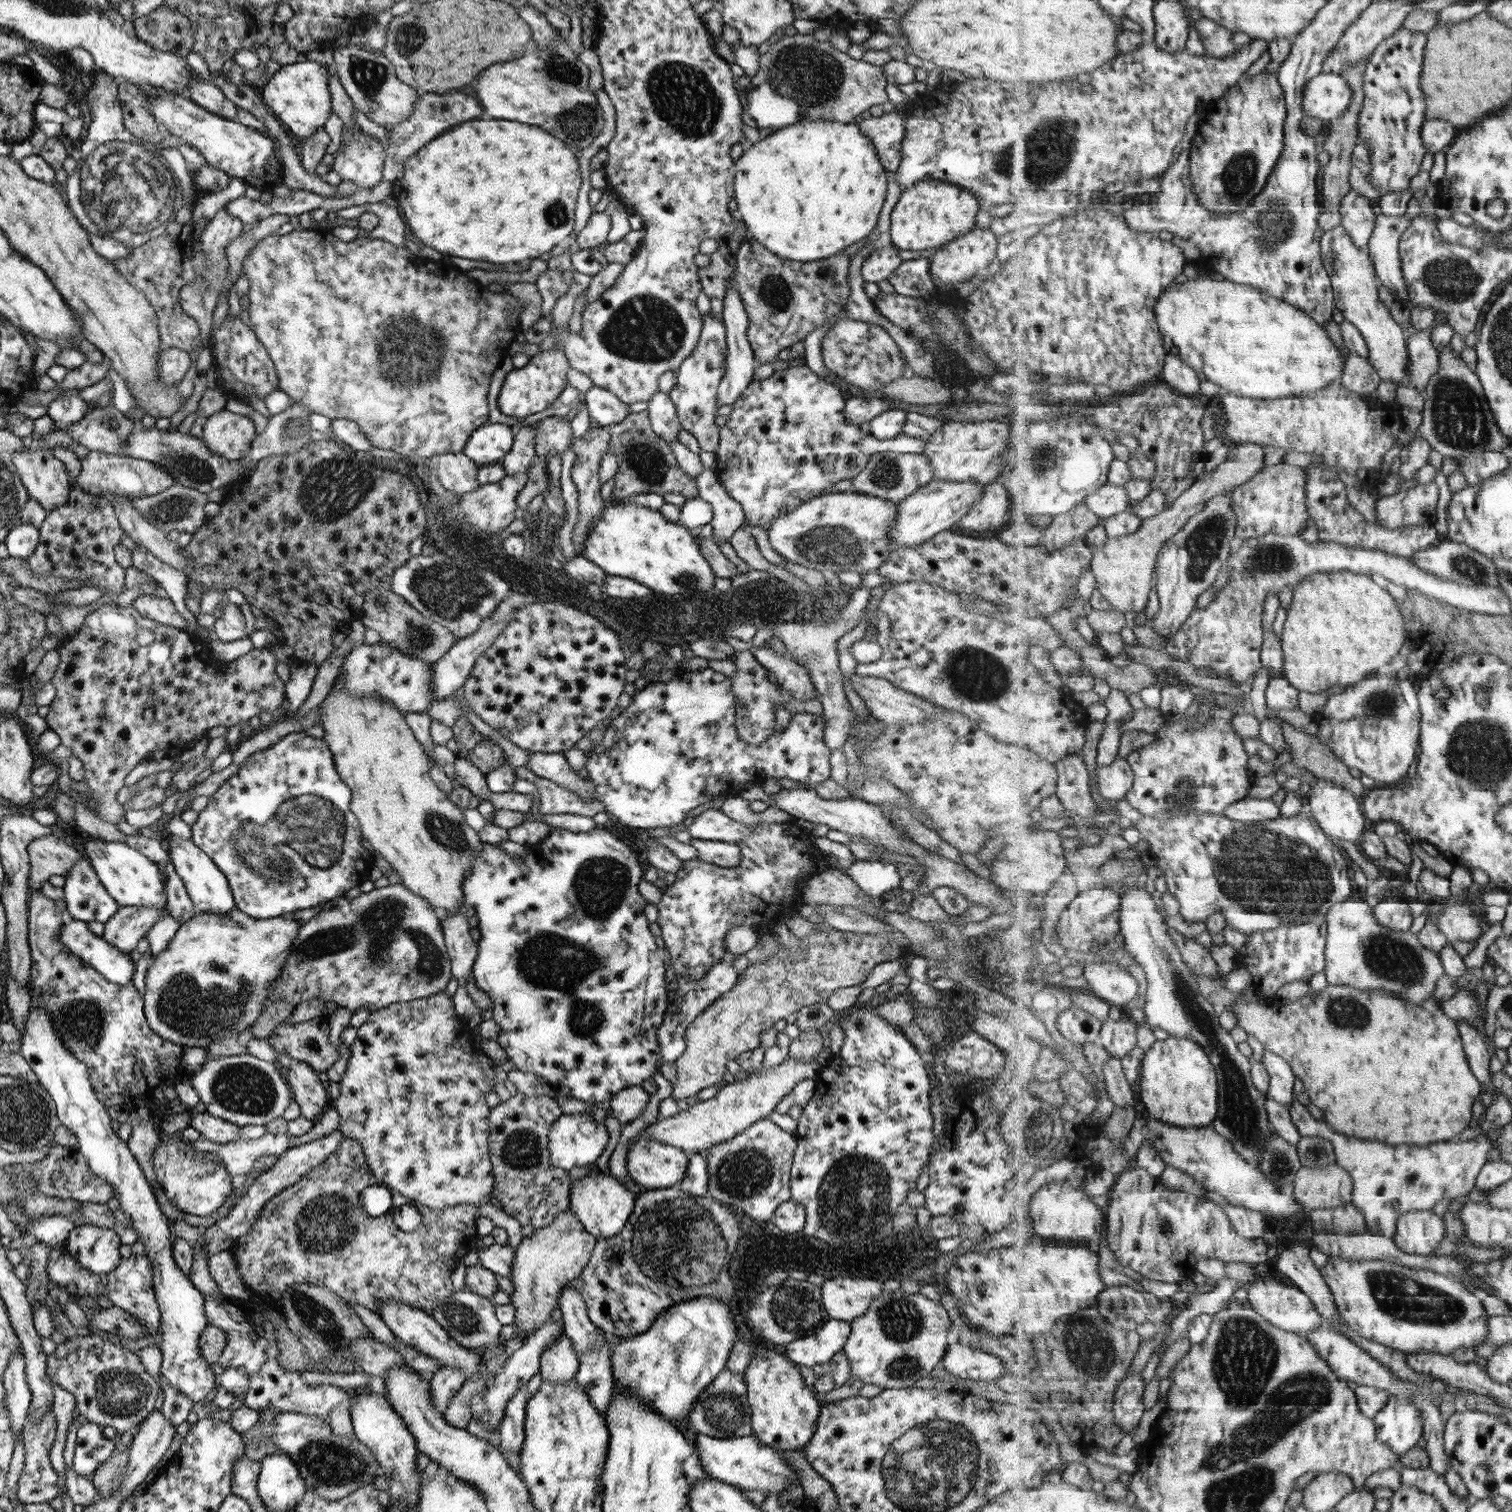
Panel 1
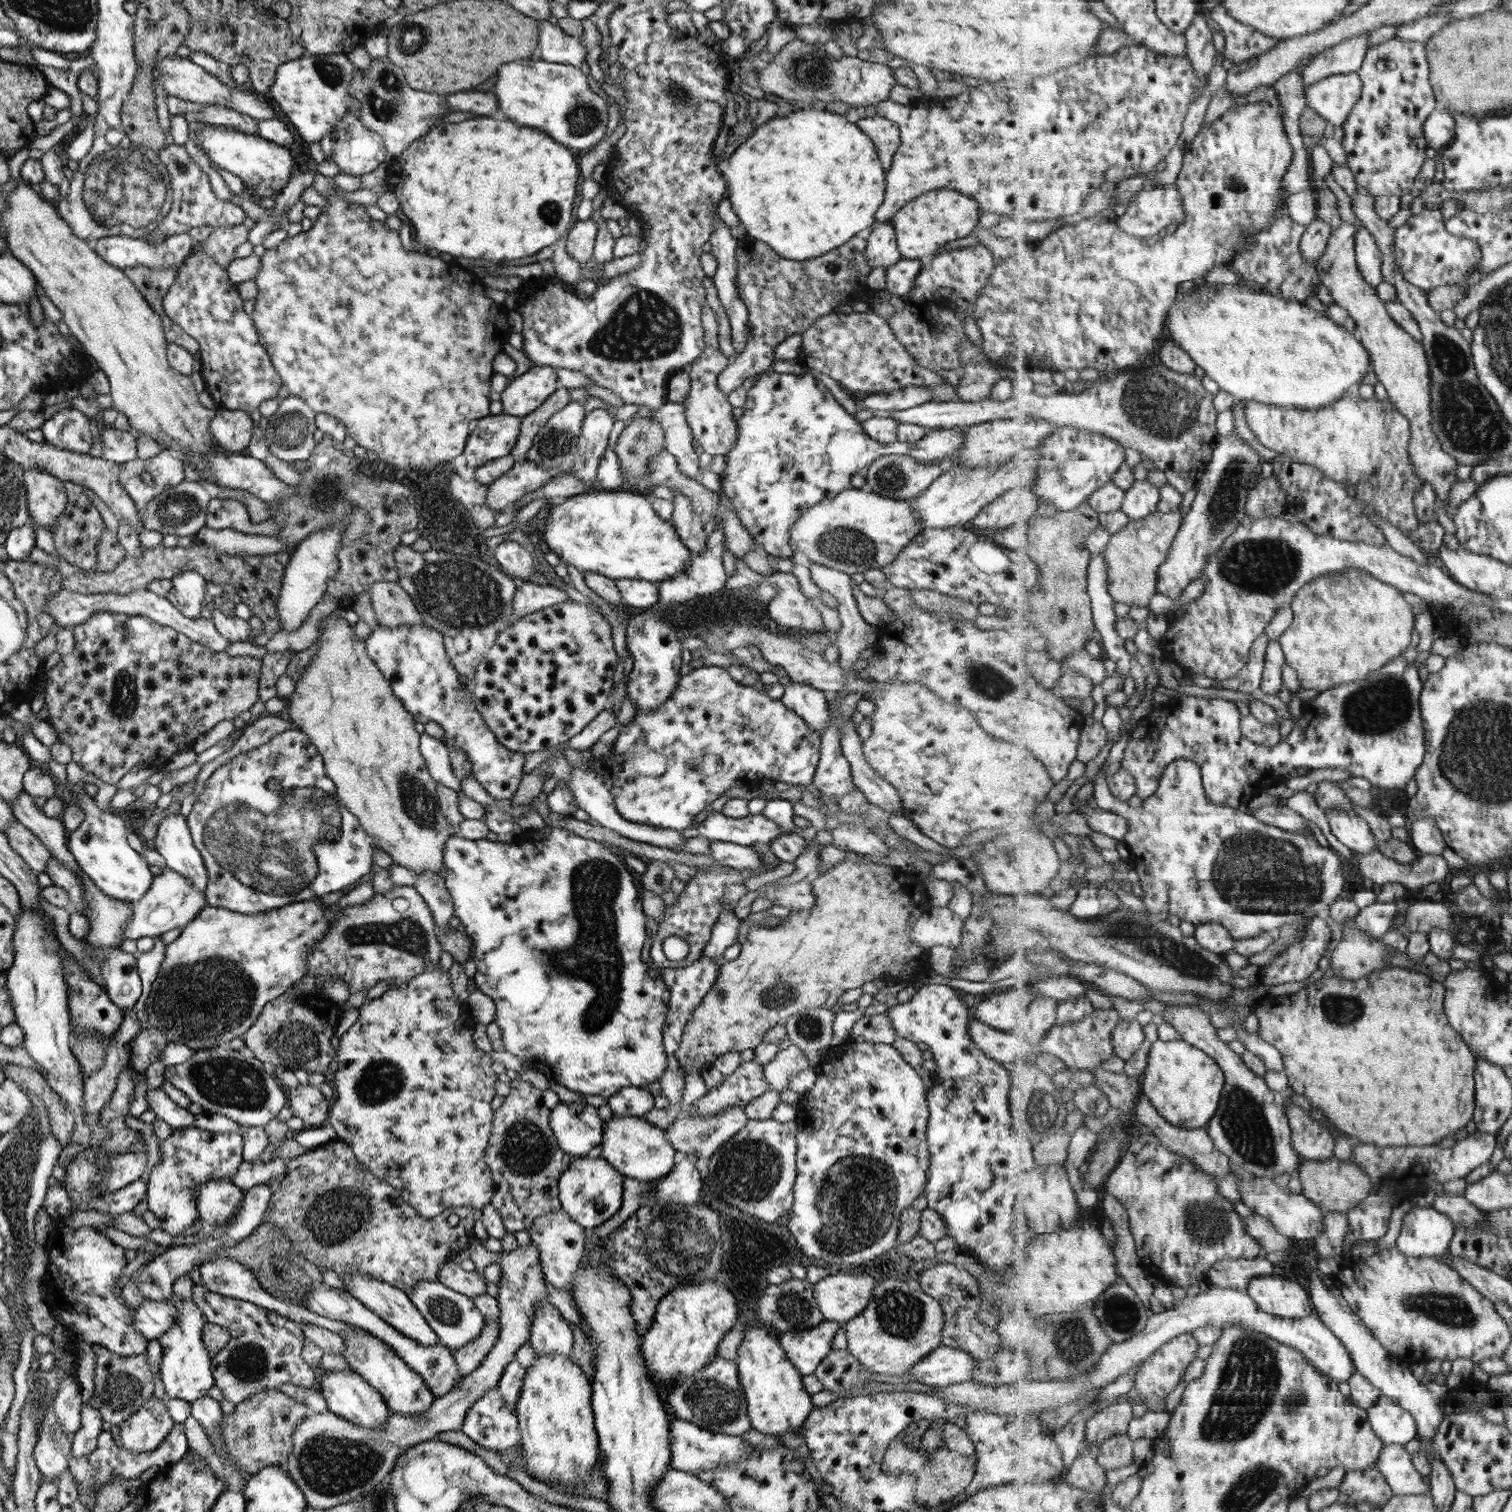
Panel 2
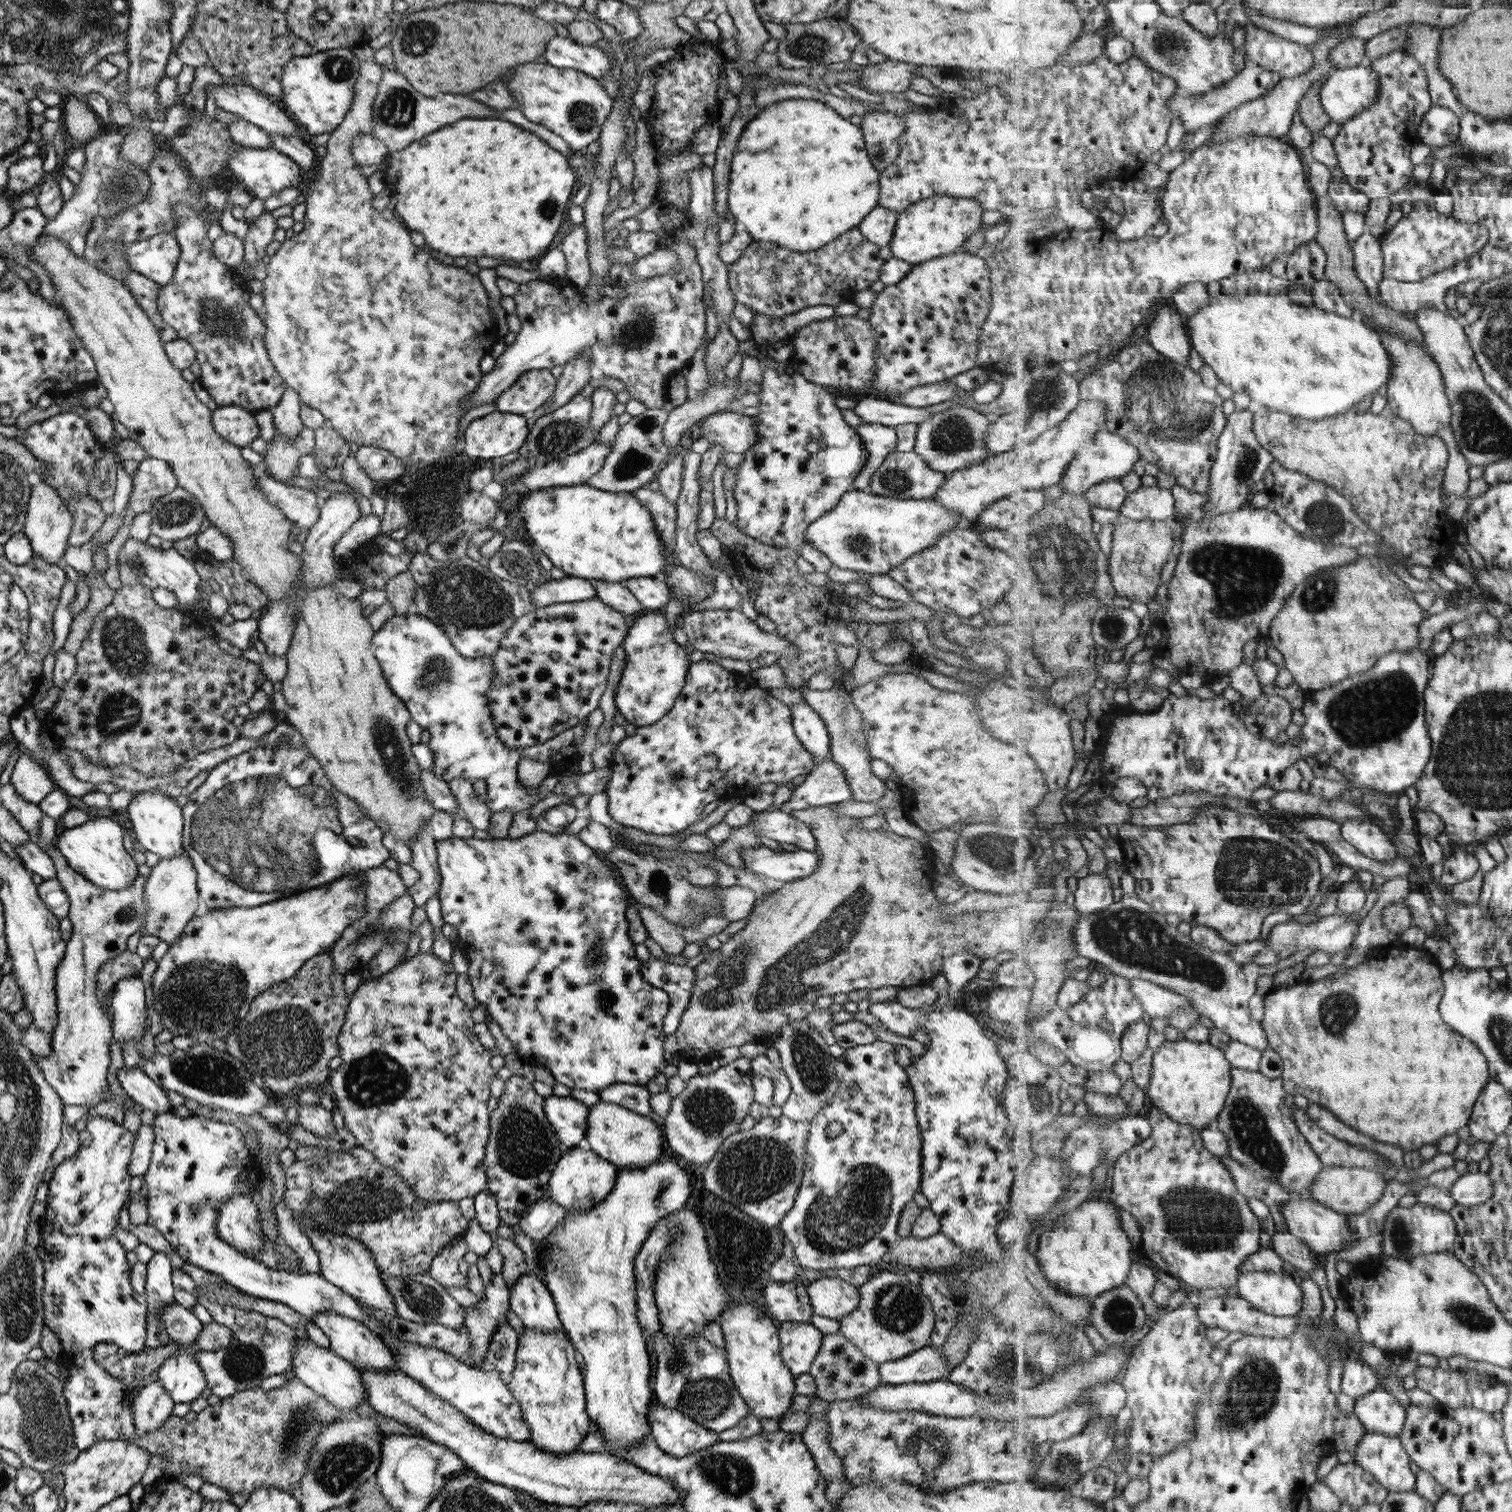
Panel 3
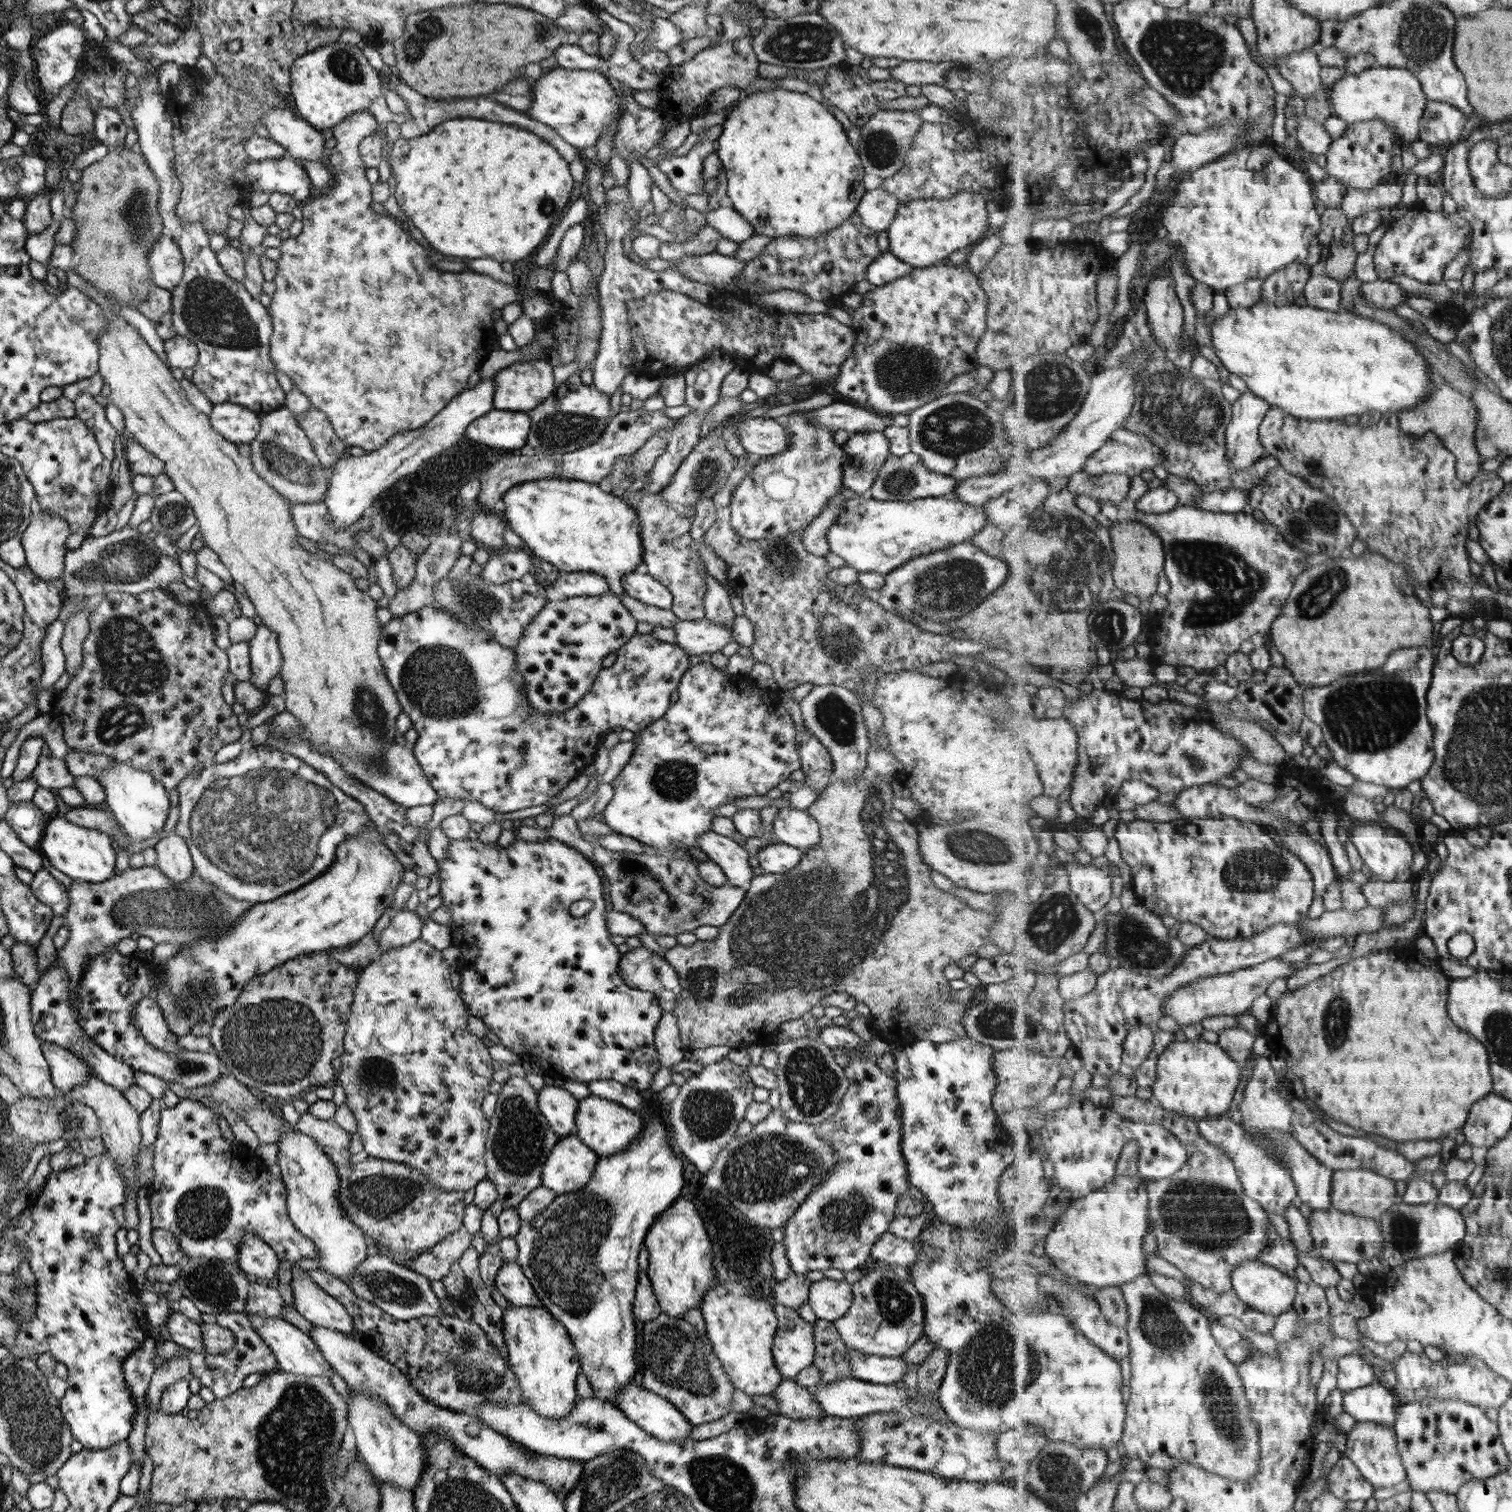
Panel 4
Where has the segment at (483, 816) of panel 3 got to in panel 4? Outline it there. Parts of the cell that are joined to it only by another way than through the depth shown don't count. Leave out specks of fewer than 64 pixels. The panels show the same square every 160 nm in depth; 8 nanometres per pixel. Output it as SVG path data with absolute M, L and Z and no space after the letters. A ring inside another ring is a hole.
M267 736L267 739L258 746L273 746L273 748L277 748L279 752L285 752L297 757L299 760L307 763L307 766L318 770L323 774L323 776L325 776L325 778L329 779L329 782L334 787L341 790L341 792L344 792L347 796L351 796L351 798L358 800L363 805L365 812L367 812L369 822L376 826L385 846L395 855L395 858L404 866L405 869L411 870L415 872L415 875L423 877L429 877L433 872L438 872L438 861L428 853L426 837L428 836L429 830L438 826L443 818L460 814L465 803L463 800L452 800L452 798L437 799L435 804L433 804L433 813L431 818L427 821L426 829L417 832L407 822L405 816L406 808L404 806L389 800L389 798L375 792L374 790L371 790L371 788L365 786L350 774L347 774L331 757L323 756L322 754L311 750L308 740L304 740L304 738L299 739L299 737L297 737L291 745L287 745L287 743L283 743L283 741L281 741L281 737Z

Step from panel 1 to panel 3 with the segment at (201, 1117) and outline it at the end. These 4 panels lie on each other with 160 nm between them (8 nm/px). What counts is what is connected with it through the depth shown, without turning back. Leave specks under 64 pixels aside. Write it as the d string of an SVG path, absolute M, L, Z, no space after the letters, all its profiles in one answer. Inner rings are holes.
M137 1066L120 1067L115 1072L115 1078L125 1095L131 1098L133 1104L139 1104L155 1116L173 1113L173 1108L165 1096L165 1090L155 1085L155 1082L143 1074L143 1071Z

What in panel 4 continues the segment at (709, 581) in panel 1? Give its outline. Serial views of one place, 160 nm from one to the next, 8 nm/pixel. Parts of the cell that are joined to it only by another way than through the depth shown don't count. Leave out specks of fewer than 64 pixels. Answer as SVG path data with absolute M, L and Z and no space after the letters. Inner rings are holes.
M541 479L536 481L527 481L515 483L510 489L504 490L502 497L500 498L505 506L502 513L503 520L505 521L508 528L513 530L521 541L523 542L523 548L528 551L530 555L536 557L537 561L544 561L545 563L552 564L559 572L592 572L600 574L609 585L609 592L613 595L623 595L624 590L621 586L621 578L623 574L630 573L631 571L642 569L642 548L641 539L639 536L639 519L636 513L636 509L633 506L625 503L621 498L601 491L597 484L591 484L589 482L578 481L577 479Z

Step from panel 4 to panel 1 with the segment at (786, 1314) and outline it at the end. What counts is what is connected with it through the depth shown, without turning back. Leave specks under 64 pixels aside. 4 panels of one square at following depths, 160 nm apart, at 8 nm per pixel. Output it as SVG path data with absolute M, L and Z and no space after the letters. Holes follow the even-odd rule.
M828 1318L815 1333L784 1344L784 1356L794 1365L817 1369L842 1348L850 1323Z

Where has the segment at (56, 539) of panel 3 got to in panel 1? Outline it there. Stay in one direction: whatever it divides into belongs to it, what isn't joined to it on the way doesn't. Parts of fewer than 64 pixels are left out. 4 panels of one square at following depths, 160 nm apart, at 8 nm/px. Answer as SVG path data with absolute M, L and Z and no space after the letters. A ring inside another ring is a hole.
M32 446L12 452L10 459L28 498L36 500L46 512L68 499L69 475L63 463L52 455L52 449Z

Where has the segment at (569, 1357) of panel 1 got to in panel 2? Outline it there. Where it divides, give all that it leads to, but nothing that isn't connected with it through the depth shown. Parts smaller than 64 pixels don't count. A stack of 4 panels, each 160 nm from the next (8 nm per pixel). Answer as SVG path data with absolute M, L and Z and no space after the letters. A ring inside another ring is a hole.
M547 1301L537 1305L532 1312L529 1344L536 1356L571 1354L571 1330L560 1312Z

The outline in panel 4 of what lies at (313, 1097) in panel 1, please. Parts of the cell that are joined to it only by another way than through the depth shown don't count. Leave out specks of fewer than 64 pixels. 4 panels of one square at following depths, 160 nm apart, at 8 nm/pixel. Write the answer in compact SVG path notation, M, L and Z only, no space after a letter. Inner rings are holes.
M305 1112L300 1114L294 1129L313 1138L338 1171L350 1166L348 1147L351 1135L342 1130L333 1119L323 1121Z

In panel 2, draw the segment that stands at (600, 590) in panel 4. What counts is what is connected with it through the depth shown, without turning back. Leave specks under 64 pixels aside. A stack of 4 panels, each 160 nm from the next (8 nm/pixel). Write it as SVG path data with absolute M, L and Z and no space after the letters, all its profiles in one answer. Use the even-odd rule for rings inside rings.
M530 581L521 583L511 599L511 615L509 624L513 624L519 618L529 615L543 608L567 601L568 596L559 588L550 584L534 584Z

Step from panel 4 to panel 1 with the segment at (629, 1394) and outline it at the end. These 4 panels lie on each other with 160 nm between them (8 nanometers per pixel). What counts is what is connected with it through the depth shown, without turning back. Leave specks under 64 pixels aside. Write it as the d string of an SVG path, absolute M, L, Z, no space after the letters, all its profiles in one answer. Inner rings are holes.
M695 1433L696 1450L702 1470L711 1479L733 1485L739 1489L757 1489L767 1494L782 1493L793 1481L800 1485L794 1468L771 1447L761 1444L752 1434L739 1438L713 1438Z

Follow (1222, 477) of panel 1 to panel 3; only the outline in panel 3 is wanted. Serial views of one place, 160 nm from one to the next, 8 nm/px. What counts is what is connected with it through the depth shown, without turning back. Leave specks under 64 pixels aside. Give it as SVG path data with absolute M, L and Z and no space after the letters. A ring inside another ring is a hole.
M1174 519L1157 521L1127 520L1114 530L1112 553L1110 554L1110 575L1119 597L1130 602L1149 604L1155 600L1155 594L1161 585L1161 570L1173 552Z

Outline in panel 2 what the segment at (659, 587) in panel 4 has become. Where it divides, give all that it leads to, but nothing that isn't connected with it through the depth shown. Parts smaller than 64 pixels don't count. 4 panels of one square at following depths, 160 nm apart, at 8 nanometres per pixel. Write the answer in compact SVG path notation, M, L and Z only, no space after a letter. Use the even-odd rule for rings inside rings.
M622 578L615 580L615 586L625 606L644 608L658 602L658 586L651 581Z

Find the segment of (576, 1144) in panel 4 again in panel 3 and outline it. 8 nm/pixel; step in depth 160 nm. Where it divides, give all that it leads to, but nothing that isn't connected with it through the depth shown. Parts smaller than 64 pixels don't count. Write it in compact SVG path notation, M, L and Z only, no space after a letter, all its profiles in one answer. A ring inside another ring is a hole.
M583 1145L571 1148L560 1154L555 1166L551 1169L547 1186L547 1197L560 1204L566 1211L584 1211L597 1204L611 1190L615 1182L617 1167L609 1164L589 1151Z

